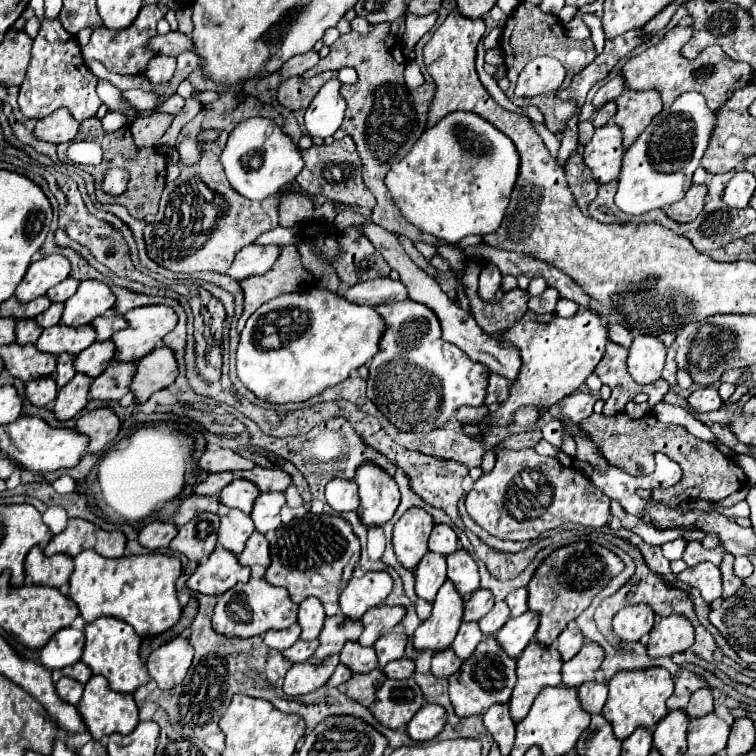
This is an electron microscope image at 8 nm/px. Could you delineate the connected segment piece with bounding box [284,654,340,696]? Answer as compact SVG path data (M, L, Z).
M328 656L328 660L320 662L320 664L312 664L312 662L300 662L294 664L284 680L284 692L288 696L300 696L300 694L308 694L314 692L316 688L324 686L328 682L328 678L332 676L334 668L340 664L340 656Z

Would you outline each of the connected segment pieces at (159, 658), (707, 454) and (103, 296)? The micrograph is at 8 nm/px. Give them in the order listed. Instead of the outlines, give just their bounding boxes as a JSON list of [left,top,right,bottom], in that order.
[[148,636,194,688],[582,412,746,506],[62,280,116,326]]

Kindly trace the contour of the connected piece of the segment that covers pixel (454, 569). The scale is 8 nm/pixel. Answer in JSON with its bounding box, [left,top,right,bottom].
[448,550,480,598]

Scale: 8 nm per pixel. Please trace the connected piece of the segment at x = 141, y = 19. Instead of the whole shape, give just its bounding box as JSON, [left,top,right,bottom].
[82,4,164,74]

